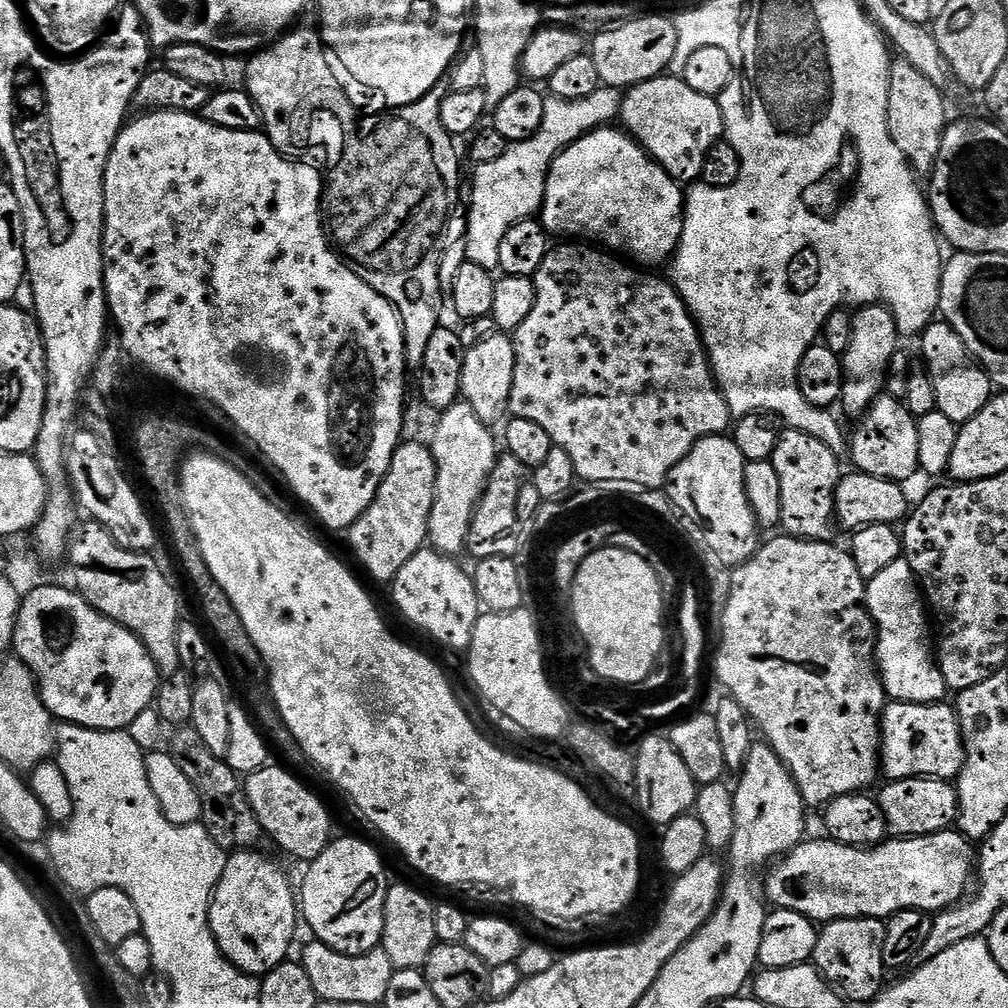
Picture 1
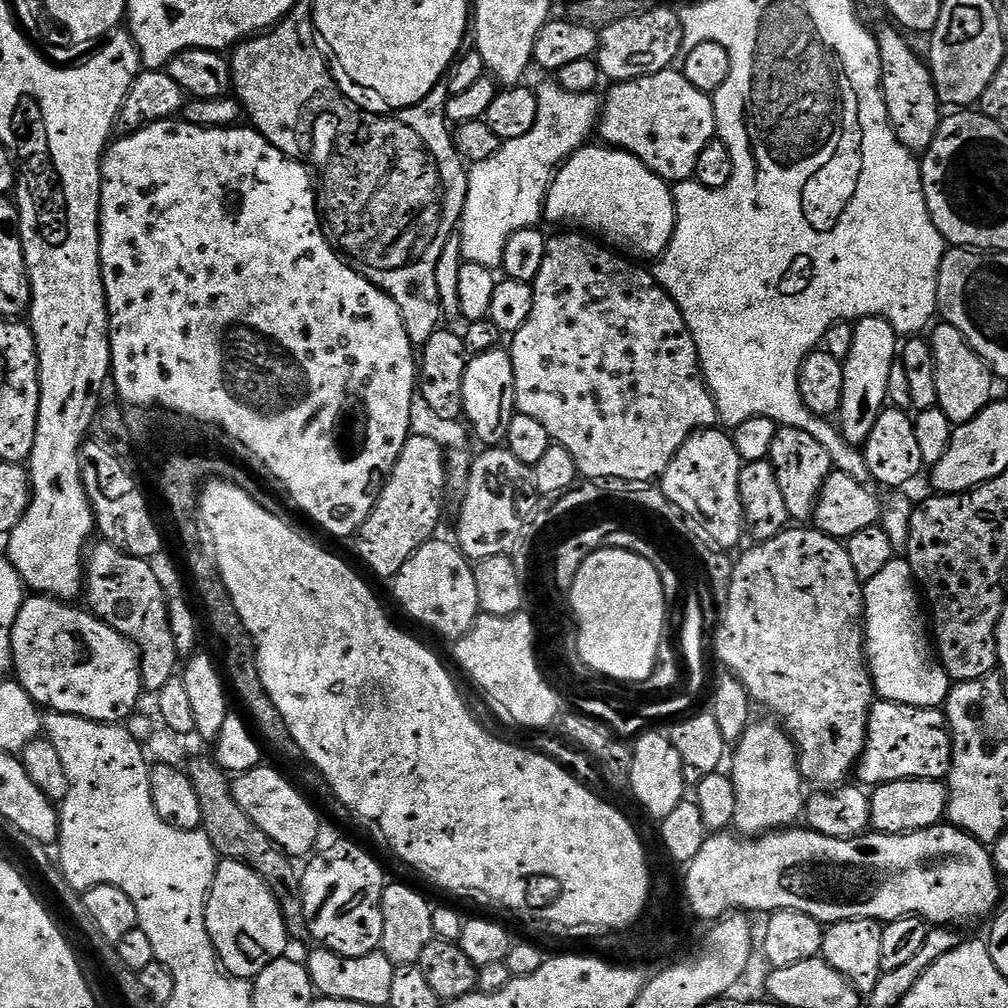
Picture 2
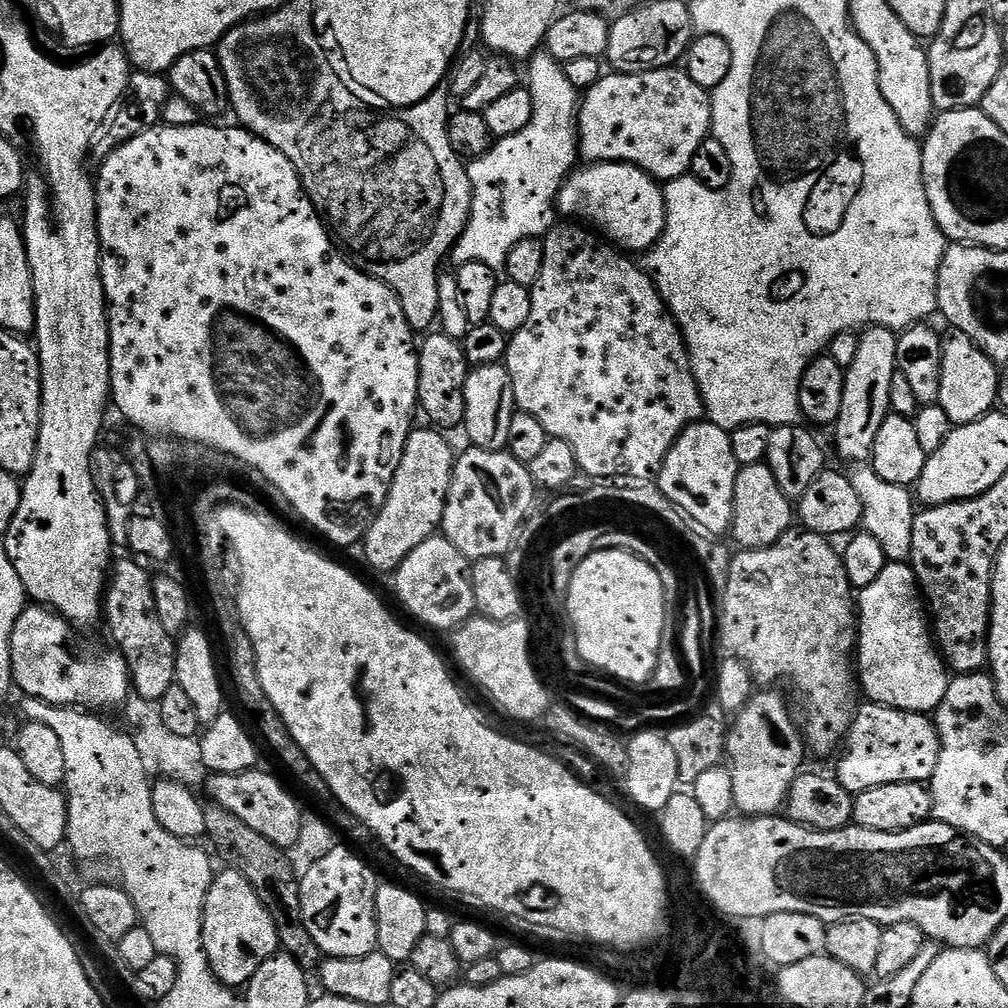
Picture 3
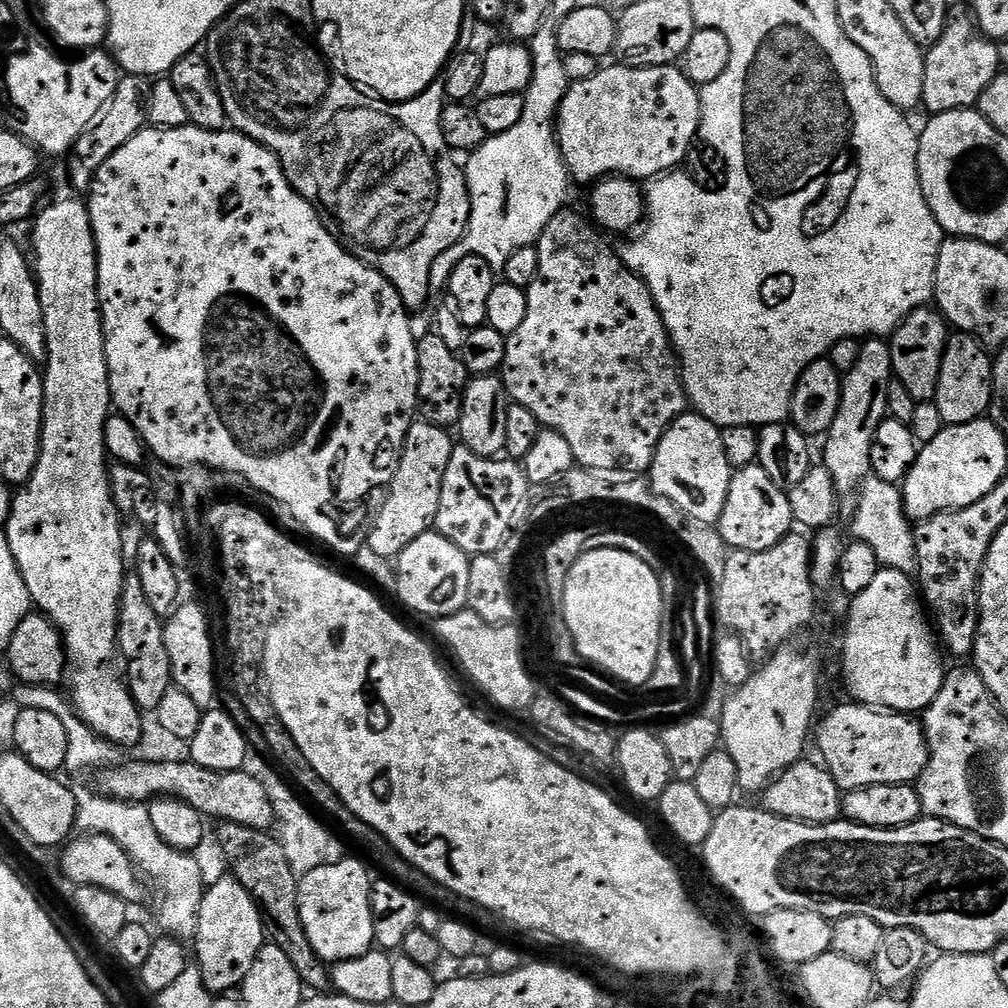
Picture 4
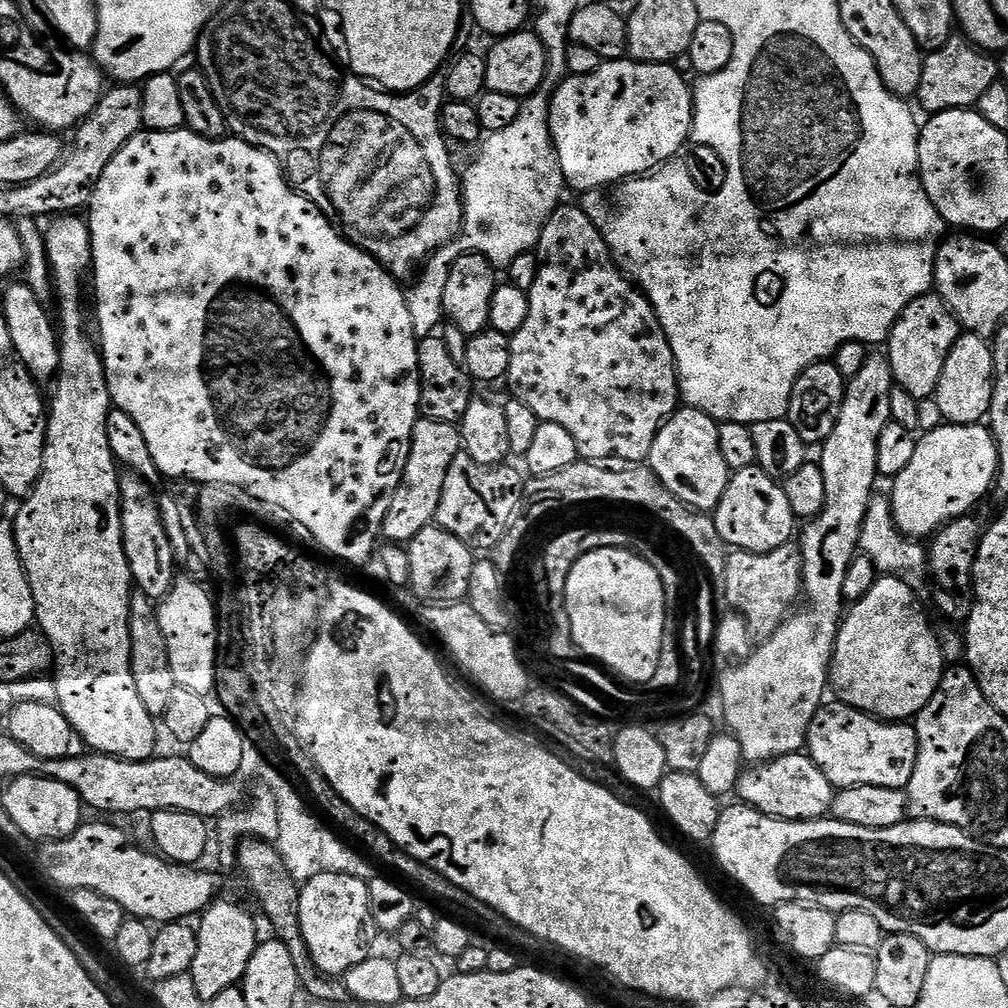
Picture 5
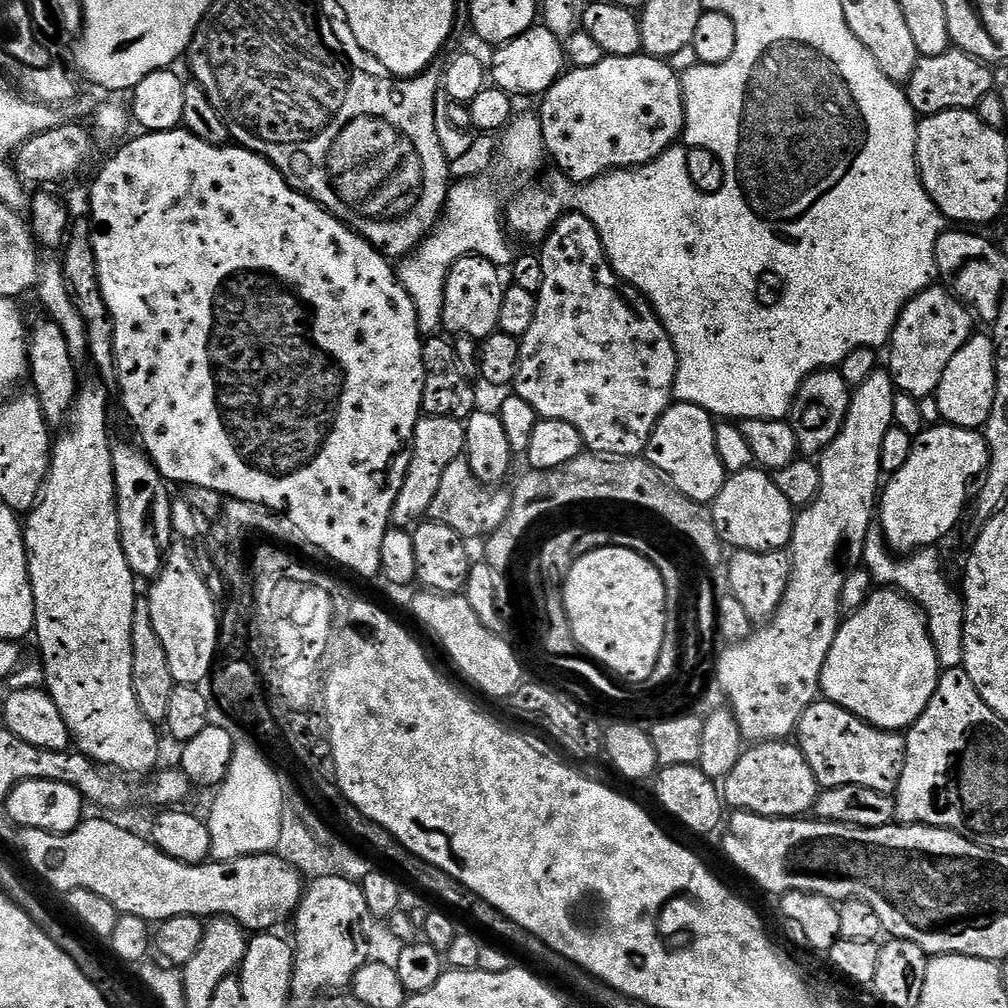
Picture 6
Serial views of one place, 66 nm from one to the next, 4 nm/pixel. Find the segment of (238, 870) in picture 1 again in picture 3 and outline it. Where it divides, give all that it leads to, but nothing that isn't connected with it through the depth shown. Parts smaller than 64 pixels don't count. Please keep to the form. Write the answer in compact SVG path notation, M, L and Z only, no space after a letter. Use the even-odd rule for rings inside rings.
M225 867L223 871L215 873L210 890L204 895L204 949L216 977L236 990L247 985L254 970L277 955L281 947L274 918L270 918L254 886L233 868Z

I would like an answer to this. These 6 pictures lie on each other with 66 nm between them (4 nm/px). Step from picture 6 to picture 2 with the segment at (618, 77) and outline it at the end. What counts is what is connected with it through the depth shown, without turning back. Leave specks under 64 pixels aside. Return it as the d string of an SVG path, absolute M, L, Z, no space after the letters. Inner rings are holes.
M669 70L643 76L637 80L622 80L611 85L612 88L602 100L598 136L605 145L620 148L624 152L634 154L654 174L669 182L688 182L695 177L698 166L698 154L706 146L706 142L717 139L716 106L713 97L707 92L698 90L698 86L690 86L683 71Z

